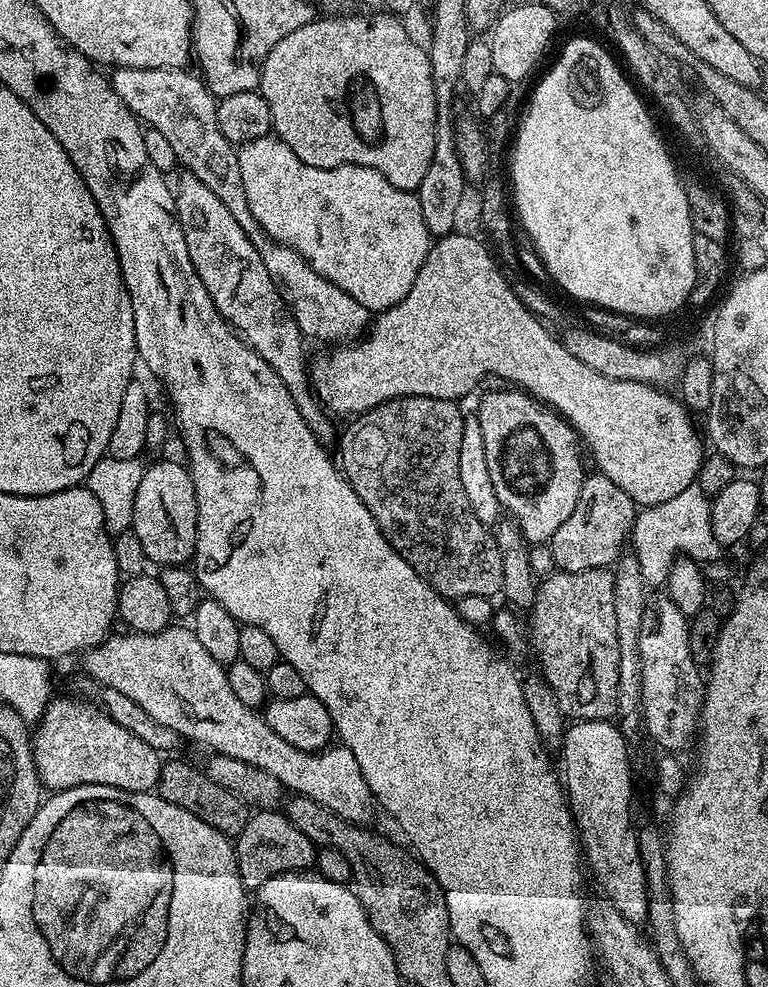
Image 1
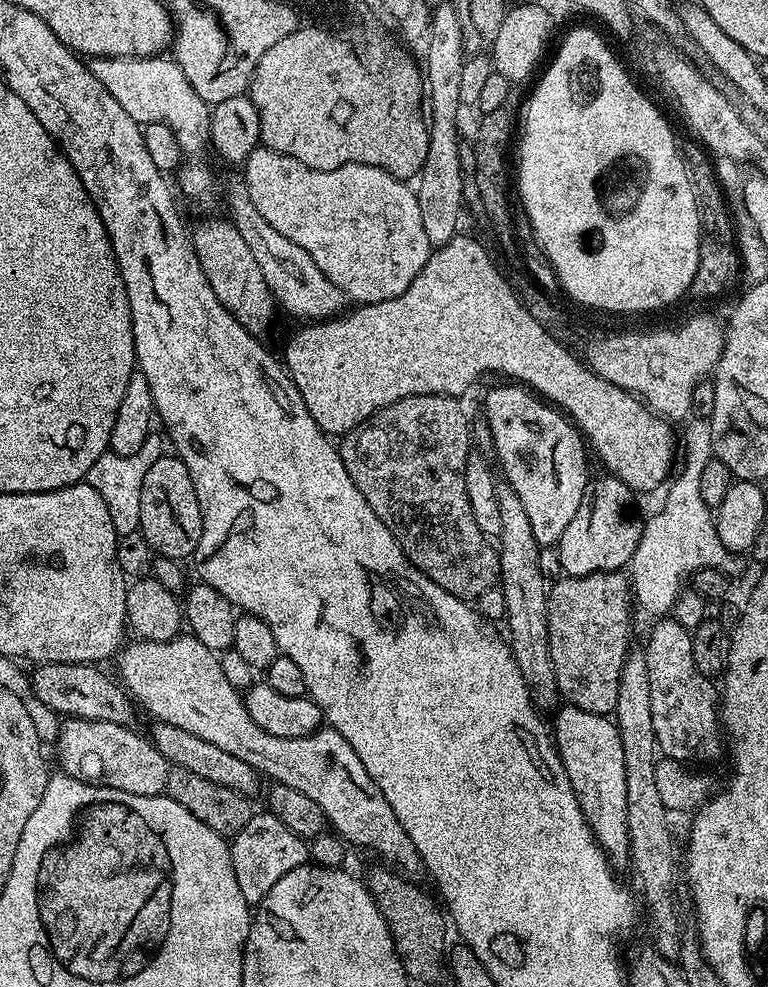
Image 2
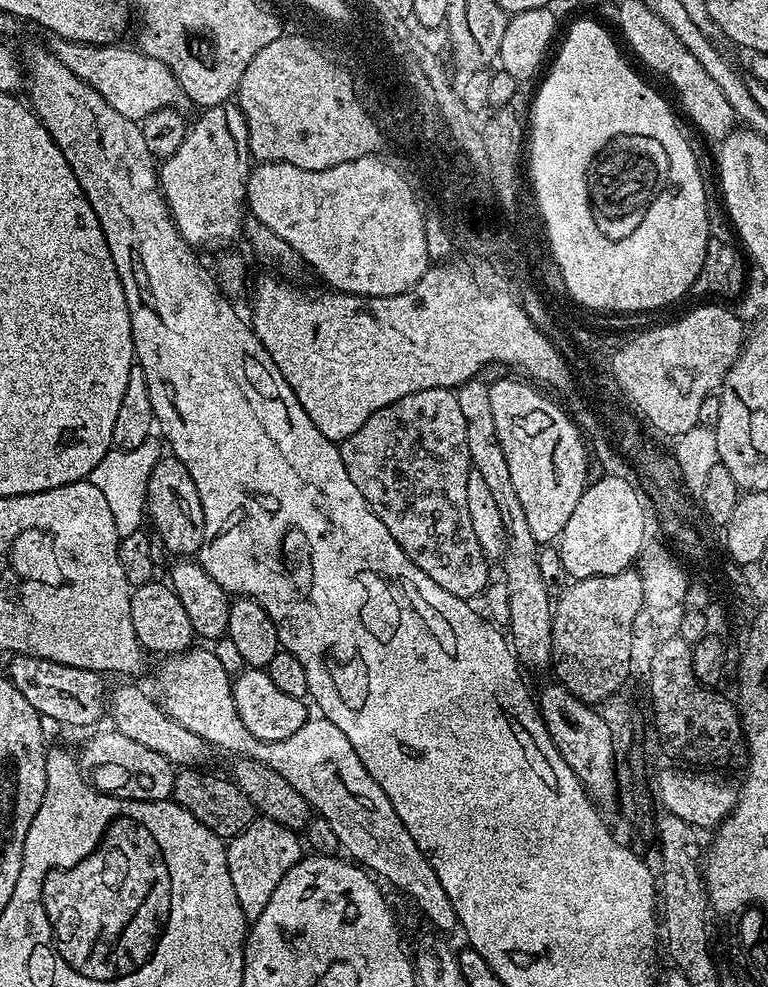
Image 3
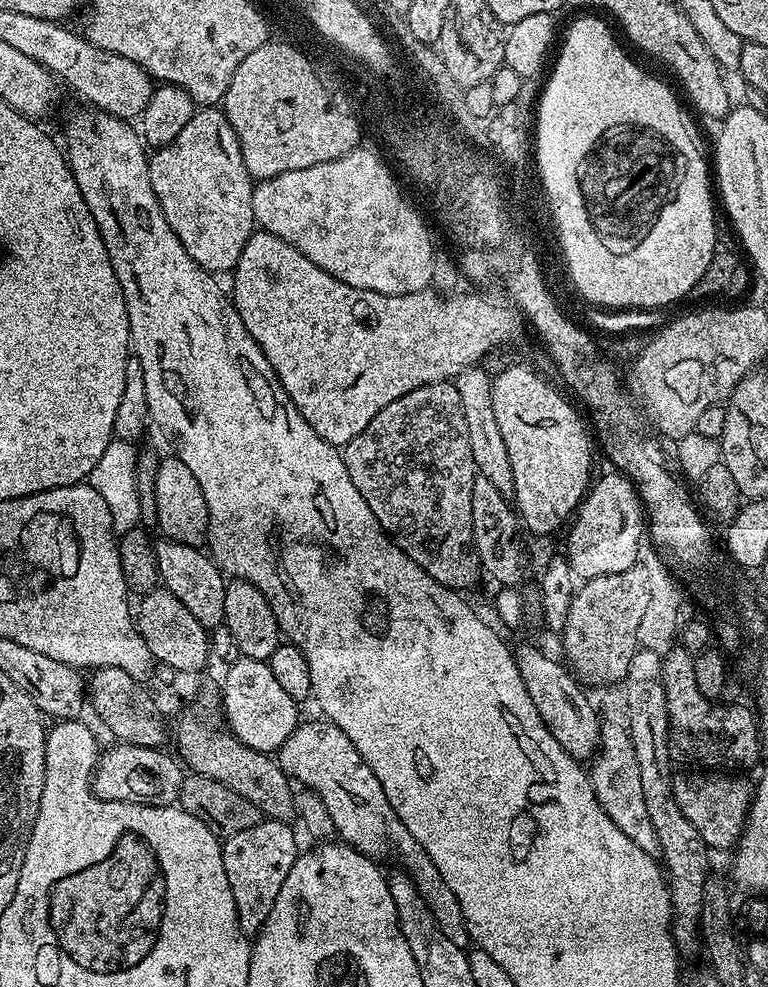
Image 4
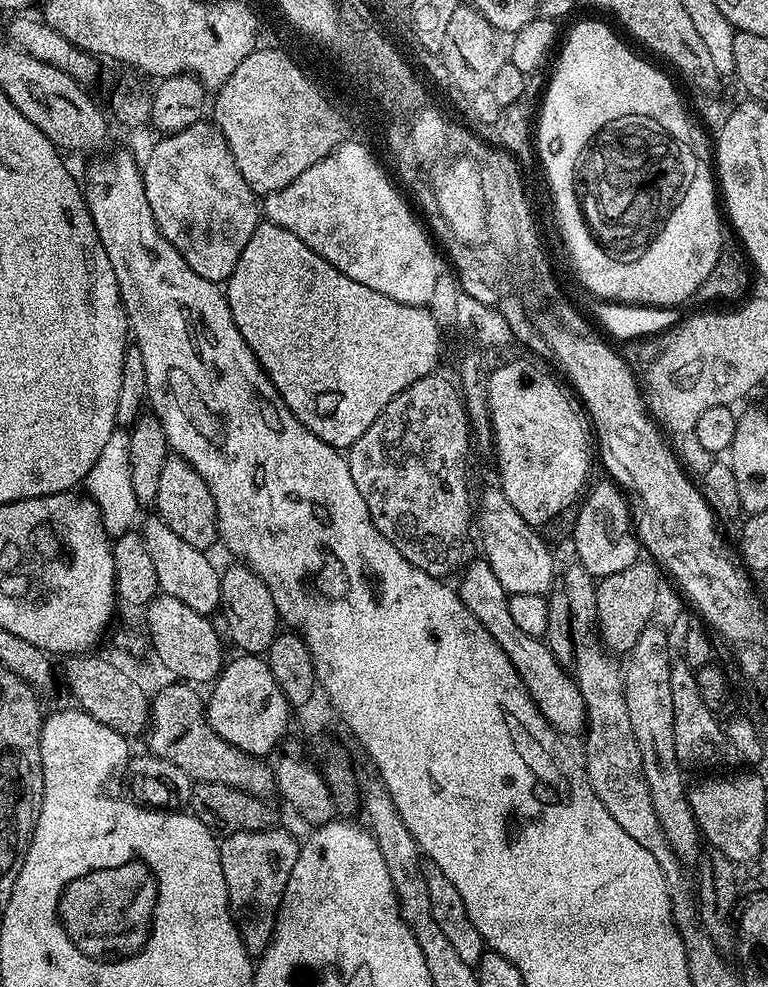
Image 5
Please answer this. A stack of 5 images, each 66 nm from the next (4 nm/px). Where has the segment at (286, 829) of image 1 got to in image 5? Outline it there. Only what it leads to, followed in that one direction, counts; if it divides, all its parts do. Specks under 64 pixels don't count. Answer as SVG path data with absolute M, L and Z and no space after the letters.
M280 826L263 828L261 832L239 832L233 836L225 836L219 841L220 861L222 862L222 878L226 878L226 894L228 909L236 921L236 929L242 938L249 954L259 954L267 950L276 929L276 914L286 890L286 882L290 882L290 870L294 870L294 862L300 853L300 844Z

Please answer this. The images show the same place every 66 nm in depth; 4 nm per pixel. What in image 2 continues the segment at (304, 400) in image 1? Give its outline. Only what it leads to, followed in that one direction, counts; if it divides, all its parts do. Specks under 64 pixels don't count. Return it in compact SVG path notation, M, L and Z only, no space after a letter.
M224 218L206 220L196 230L193 229L191 237L199 264L219 302L244 329L255 336L263 336L274 318L274 312L278 310L278 305L266 286L254 254L239 237L238 230L231 221Z

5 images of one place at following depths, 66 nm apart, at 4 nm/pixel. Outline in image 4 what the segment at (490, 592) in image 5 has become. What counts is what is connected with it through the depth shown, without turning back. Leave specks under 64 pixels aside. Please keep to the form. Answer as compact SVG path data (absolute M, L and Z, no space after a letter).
M532 644L515 645L514 655L518 674L522 674L522 683L526 685L526 694L530 694L530 702L534 702L534 710L538 710L538 718L542 718L546 730L554 734L554 742L575 760L591 761L600 746L602 720L596 717L596 708L588 701L583 692L585 689L559 659L556 661Z

